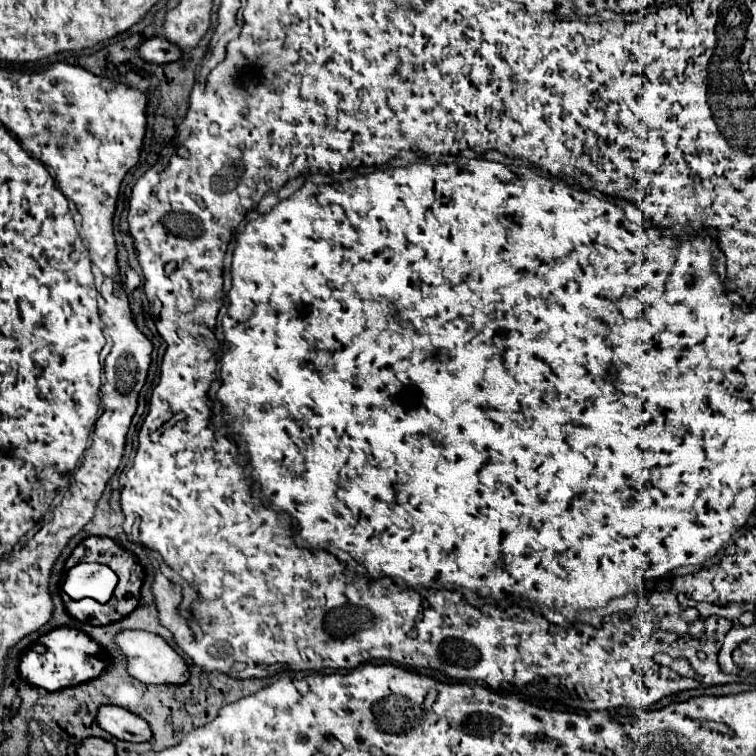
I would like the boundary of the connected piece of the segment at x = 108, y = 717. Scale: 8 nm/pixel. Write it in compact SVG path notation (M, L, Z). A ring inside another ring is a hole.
M102 704L98 708L96 722L98 722L98 726L102 726L102 730L106 730L108 734L112 734L118 740L146 742L152 738L148 724L142 718L138 718L136 714L120 708L120 706Z

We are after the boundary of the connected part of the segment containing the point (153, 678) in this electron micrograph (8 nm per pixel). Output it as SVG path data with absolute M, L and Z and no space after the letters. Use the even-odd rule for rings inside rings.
M120 630L114 636L114 644L120 648L120 652L126 658L126 672L144 684L180 684L186 682L188 666L186 662L166 644L164 638L144 632L144 630Z

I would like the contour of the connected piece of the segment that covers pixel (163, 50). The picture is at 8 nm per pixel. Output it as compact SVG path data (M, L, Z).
M154 36L154 38L148 38L144 40L138 48L136 48L136 54L144 60L144 62L150 62L150 64L168 64L168 62L174 62L182 56L180 48L170 44L168 40L160 38L160 36Z

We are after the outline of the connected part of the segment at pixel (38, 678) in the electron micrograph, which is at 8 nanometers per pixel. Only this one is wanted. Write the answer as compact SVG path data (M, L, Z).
M56 628L40 636L38 642L20 656L18 672L20 672L20 678L28 682L30 686L56 692L56 690L76 686L80 682L88 682L96 678L106 666L108 666L108 658L104 656L100 646L92 638L88 638L80 630Z

